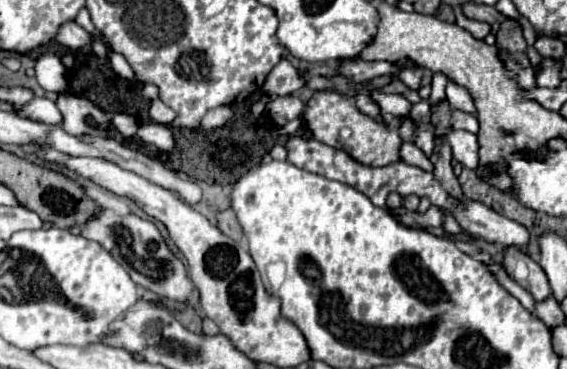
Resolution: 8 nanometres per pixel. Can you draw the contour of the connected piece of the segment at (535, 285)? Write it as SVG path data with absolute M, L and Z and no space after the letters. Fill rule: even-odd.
M516 246L502 248L502 264L506 274L516 280L522 288L526 288L534 300L544 300L550 296L550 284L536 260L518 250Z

